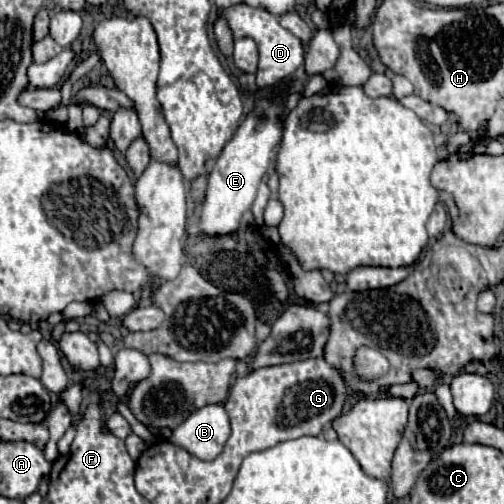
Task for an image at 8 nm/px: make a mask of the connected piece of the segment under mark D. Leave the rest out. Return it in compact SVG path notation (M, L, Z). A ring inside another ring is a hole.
M234 4L232 8L218 10L218 16L222 16L228 22L234 40L243 36L254 38L258 52L260 52L260 62L258 62L258 86L260 88L270 88L270 86L278 84L280 80L292 76L296 72L296 68L304 62L302 42L292 32L282 28L278 18L272 16L268 10L252 8L248 4Z

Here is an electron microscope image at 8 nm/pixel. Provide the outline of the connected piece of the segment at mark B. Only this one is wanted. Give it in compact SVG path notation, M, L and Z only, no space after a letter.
M210 404L192 412L168 440L200 460L214 460L230 436L230 420L222 404Z

